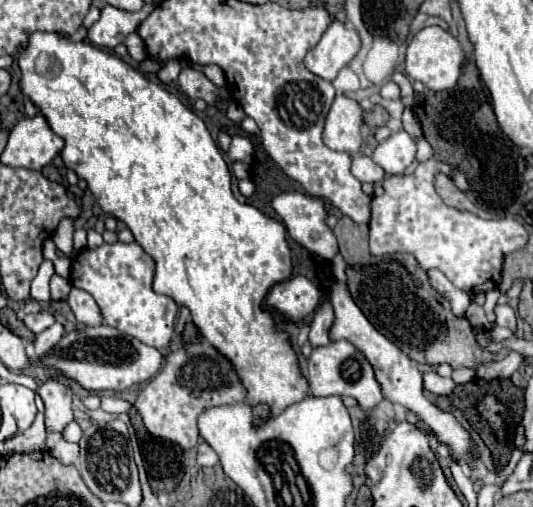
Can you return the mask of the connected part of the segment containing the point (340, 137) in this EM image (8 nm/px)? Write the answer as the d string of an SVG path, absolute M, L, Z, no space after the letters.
M337 94L325 120L323 142L331 150L343 150L349 156L353 156L365 144L361 126L363 126L363 108L353 98Z

